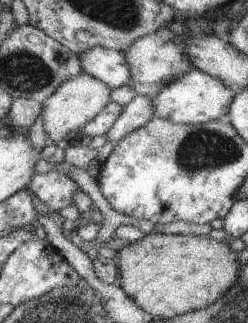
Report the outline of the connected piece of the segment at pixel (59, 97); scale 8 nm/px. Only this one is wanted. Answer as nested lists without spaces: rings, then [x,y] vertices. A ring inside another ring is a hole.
[[[81,71],[76,77],[67,79],[43,103],[42,117],[48,143],[56,144],[67,139],[70,132],[79,132],[91,119],[94,119],[110,102],[111,87],[93,75]]]

